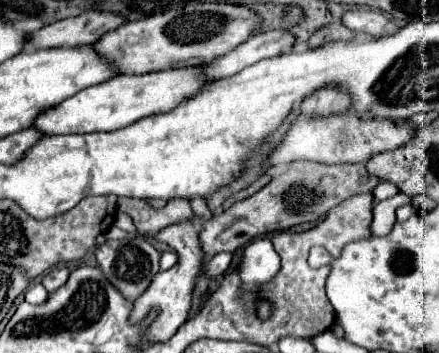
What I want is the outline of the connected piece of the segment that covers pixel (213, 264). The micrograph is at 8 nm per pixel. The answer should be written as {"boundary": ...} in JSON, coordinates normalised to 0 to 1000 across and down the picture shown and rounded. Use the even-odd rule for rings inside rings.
{"boundary":[[[501,714],[501,720],[492,720],[474,737],[474,748],[465,754],[465,765],[469,765],[465,776],[469,782],[501,782],[524,759],[524,748],[528,748],[528,720],[524,714]]]}

